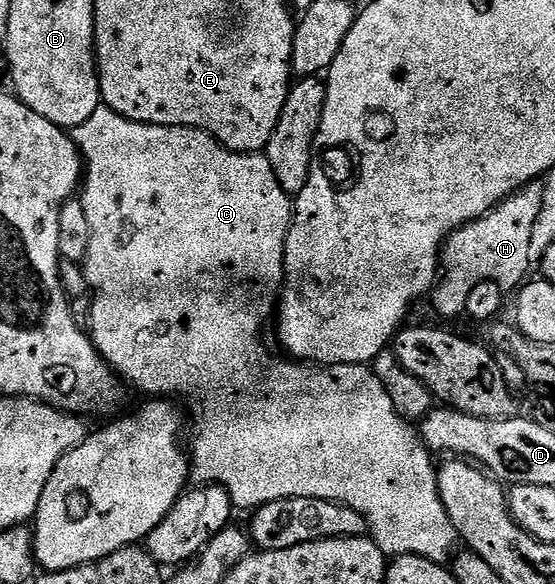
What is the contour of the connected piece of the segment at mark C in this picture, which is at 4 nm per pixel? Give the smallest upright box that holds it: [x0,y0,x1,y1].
[72,105,456,564]

